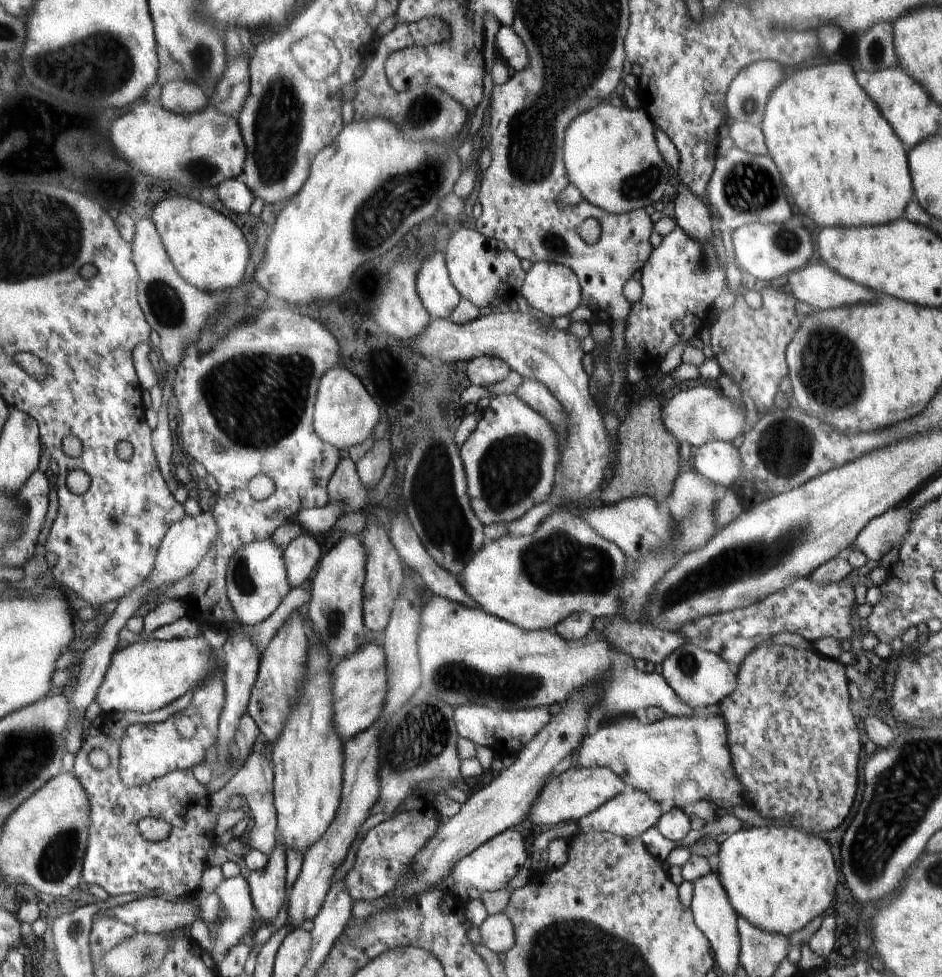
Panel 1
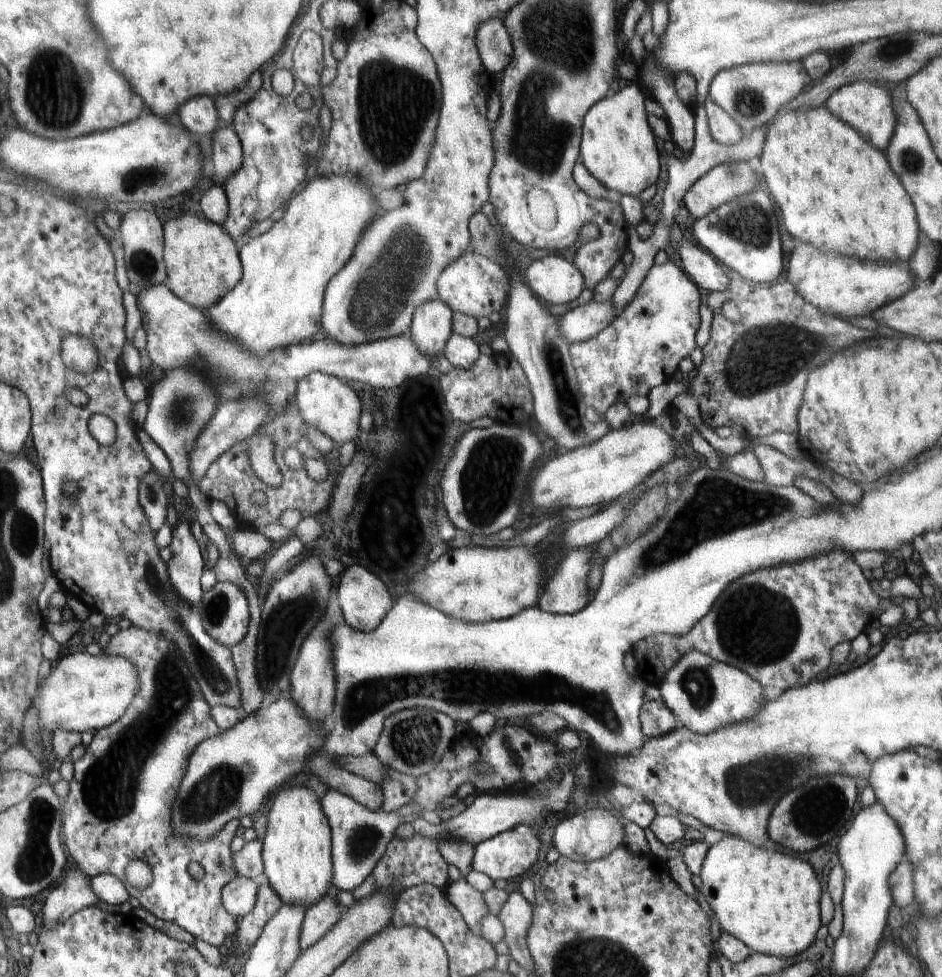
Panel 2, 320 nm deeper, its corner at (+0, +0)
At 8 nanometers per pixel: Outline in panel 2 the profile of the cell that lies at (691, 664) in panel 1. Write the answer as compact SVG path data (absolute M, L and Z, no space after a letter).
M698 651L685 654L665 674L665 681L659 689L663 701L676 715L679 724L701 735L750 722L767 703L757 679Z

